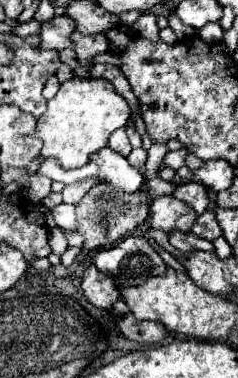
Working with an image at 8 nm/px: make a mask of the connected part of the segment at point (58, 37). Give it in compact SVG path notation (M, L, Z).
M55 16L53 20L45 22L43 28L37 32L41 36L41 48L53 48L53 50L63 50L63 48L75 48L71 34L75 30L75 20L69 16Z

